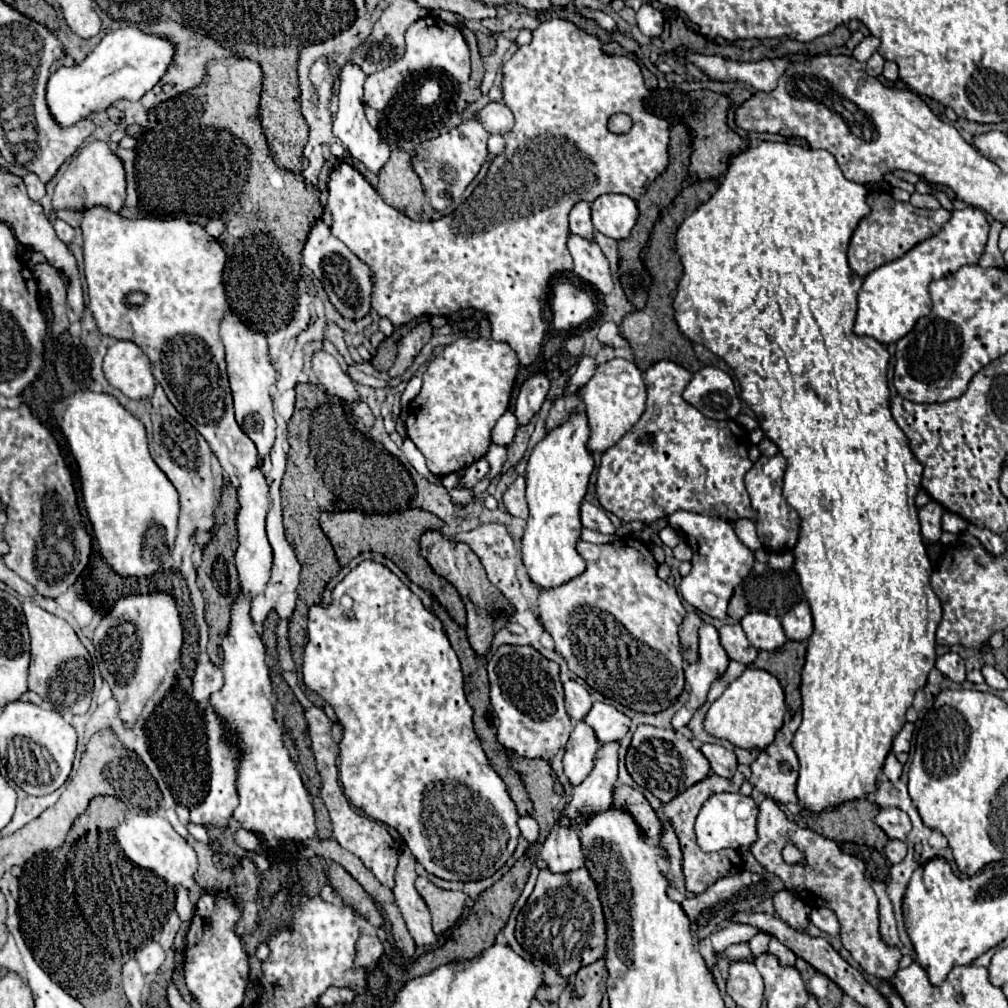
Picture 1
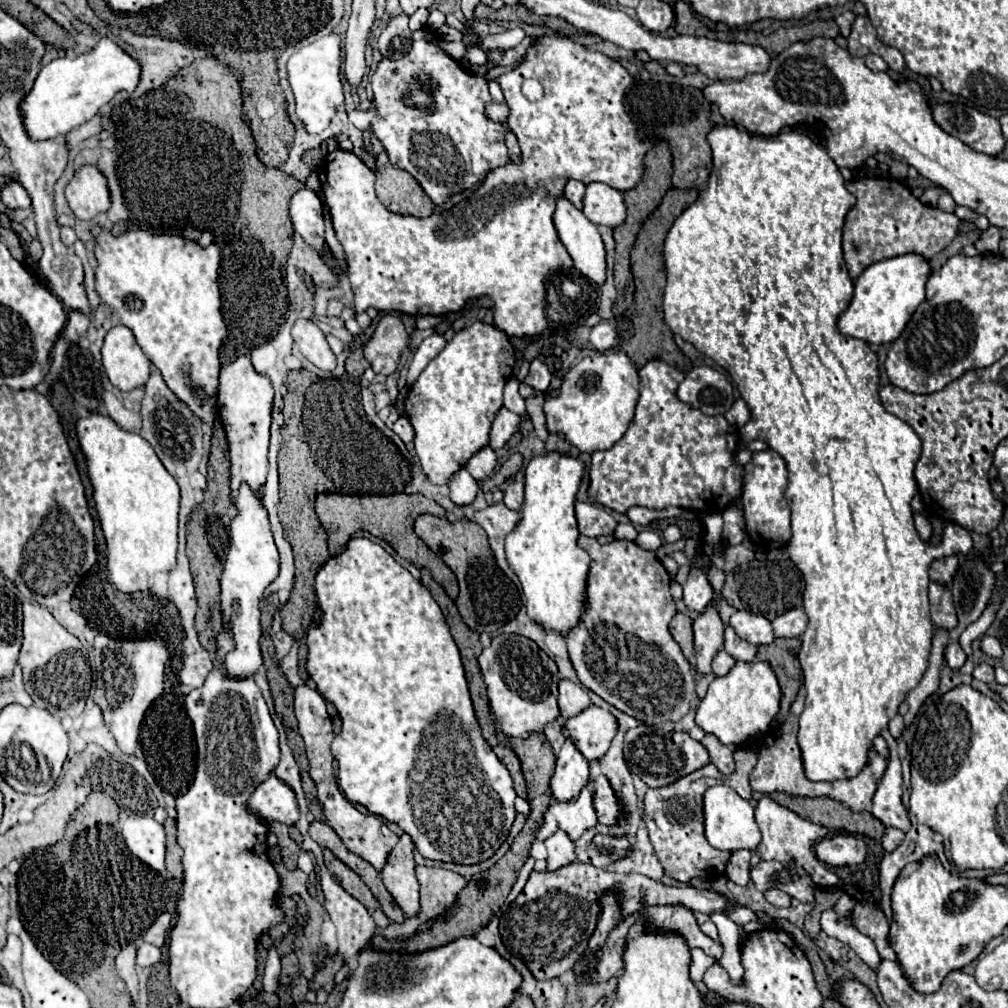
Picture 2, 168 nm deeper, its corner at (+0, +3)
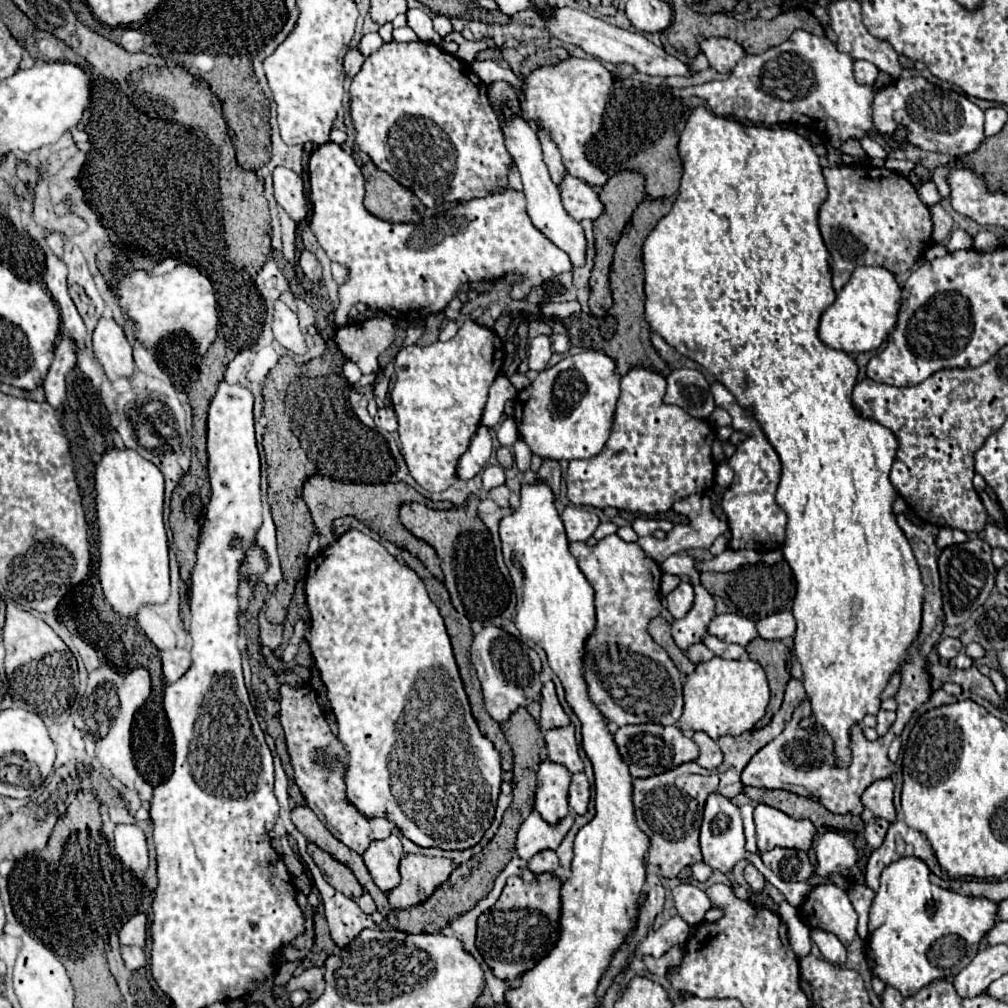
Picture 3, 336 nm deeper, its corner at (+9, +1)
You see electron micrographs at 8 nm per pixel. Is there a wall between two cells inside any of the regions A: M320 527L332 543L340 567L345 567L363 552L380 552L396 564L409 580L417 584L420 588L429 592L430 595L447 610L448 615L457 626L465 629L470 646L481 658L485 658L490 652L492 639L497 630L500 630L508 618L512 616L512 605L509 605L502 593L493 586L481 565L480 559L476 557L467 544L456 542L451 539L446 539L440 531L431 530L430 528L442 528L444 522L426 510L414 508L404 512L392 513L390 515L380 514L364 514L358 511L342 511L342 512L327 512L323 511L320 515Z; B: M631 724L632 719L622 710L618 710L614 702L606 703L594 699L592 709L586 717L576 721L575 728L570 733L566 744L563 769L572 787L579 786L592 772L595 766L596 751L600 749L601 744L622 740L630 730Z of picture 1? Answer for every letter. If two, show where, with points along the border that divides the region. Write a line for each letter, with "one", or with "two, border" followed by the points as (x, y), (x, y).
A: two, border (430, 530), (418, 540), (420, 553), (427, 564), (457, 591), (466, 614), (465, 629)
B: two, border (583, 718), (593, 731), (601, 743)

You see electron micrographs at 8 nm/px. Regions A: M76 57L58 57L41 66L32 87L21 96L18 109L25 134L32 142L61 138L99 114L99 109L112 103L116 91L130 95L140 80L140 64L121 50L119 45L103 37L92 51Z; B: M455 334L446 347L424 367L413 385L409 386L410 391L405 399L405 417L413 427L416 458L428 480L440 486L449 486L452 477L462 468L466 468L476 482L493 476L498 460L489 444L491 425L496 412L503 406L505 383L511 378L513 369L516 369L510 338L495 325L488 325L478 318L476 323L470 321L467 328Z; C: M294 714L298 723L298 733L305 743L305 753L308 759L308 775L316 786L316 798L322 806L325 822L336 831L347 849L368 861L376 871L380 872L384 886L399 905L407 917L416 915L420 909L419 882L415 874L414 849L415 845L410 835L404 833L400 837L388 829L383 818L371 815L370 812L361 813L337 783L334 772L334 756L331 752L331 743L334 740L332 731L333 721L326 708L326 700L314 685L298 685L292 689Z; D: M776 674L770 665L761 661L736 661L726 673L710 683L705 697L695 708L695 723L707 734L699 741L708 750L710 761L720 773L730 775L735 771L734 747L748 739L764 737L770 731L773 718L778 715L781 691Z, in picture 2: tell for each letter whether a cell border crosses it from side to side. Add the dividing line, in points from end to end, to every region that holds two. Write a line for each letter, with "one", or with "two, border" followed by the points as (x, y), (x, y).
A: one
B: two, border (489, 444), (480, 448), (466, 462), (466, 467)
C: two, border (399, 837), (389, 850), (388, 858), (381, 872)
D: two, border (707, 734), (714, 734), (722, 742), (733, 747)

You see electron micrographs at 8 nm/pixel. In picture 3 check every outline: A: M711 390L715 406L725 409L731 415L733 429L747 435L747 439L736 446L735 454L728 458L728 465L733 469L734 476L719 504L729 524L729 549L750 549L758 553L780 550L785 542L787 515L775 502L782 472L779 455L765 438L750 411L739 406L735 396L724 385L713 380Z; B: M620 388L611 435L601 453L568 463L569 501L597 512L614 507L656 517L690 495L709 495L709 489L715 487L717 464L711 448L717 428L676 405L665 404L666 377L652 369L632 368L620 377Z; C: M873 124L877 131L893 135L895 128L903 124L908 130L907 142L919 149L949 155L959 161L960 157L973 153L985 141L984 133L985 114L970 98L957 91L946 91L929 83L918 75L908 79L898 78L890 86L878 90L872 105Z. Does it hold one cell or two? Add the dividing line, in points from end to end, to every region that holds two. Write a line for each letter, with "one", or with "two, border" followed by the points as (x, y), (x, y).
A: one
B: one
C: one

